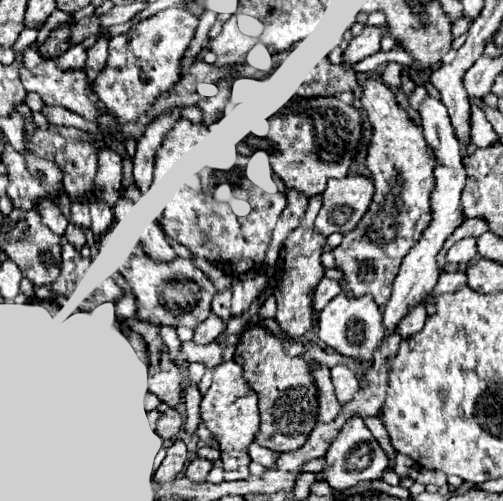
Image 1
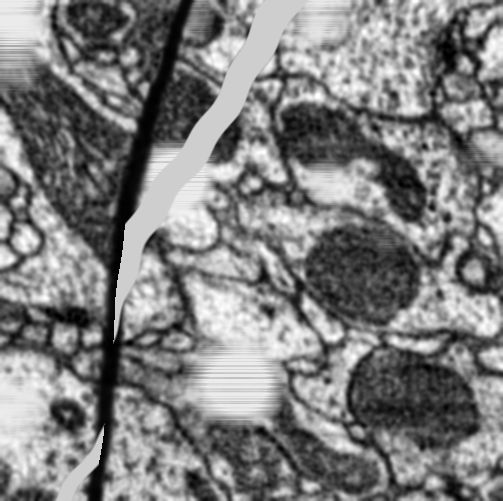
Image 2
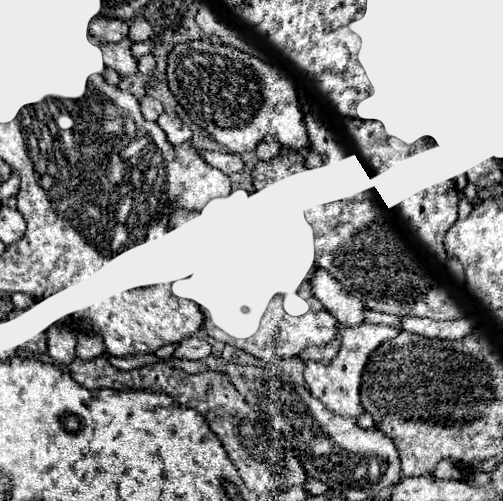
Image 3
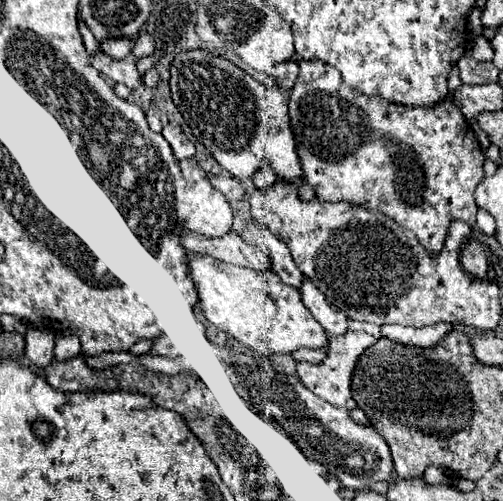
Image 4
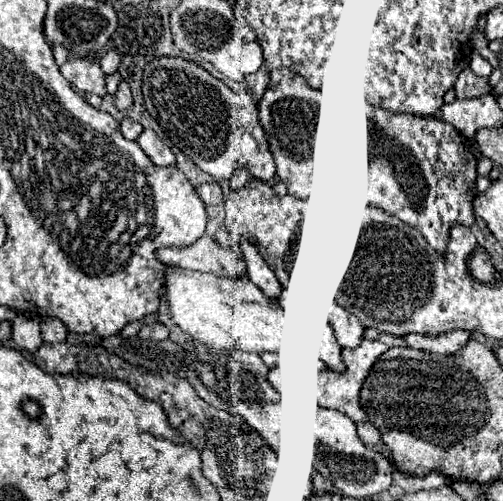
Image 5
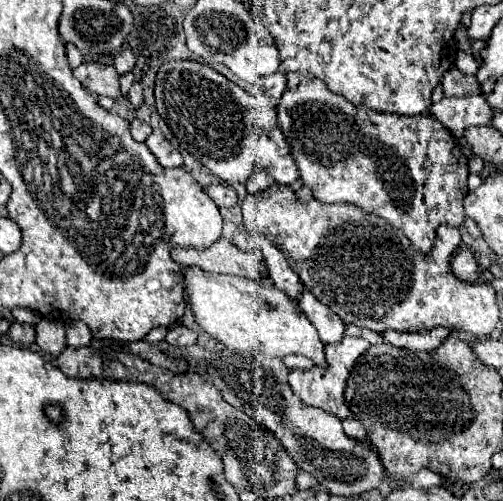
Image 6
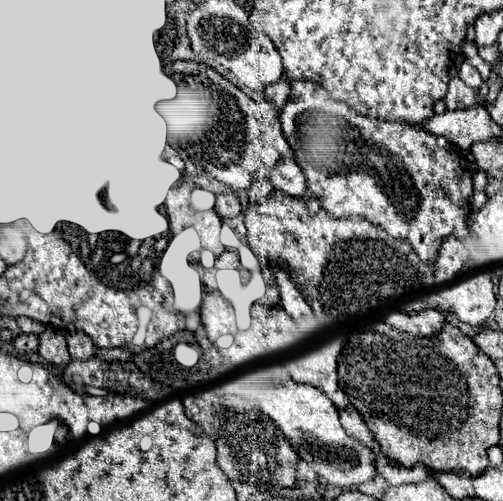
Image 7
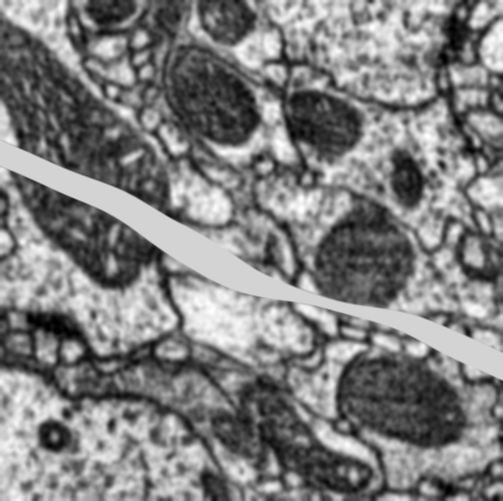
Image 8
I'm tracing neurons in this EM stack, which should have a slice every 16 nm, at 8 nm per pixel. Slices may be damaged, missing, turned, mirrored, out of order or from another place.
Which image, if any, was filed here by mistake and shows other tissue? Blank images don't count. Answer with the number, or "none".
1

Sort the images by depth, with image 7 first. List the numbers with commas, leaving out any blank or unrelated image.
7, 5, 6, 2, 4, 3, 8

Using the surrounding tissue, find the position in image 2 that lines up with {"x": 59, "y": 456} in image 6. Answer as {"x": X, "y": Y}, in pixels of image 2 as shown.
{"x": 69, "y": 456}

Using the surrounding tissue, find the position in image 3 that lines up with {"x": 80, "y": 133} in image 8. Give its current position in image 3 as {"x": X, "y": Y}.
{"x": 82, "y": 123}

